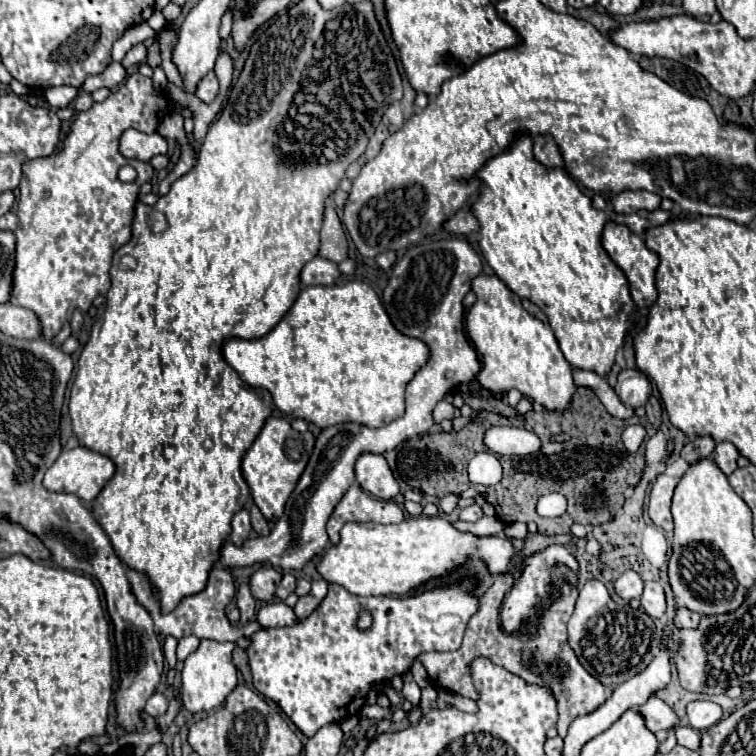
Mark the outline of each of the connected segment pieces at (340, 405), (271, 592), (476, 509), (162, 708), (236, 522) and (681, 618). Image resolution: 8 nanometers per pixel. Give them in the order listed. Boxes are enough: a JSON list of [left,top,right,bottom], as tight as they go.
[[223,281,429,429],[249,567,281,603],[459,503,483,523],[145,693,167,717],[231,509,251,545],[675,609,699,629]]

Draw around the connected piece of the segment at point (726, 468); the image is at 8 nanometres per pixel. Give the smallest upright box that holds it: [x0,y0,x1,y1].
[711,443,737,475]

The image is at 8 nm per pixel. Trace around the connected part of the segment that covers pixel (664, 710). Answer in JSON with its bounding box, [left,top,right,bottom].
[637,695,681,733]

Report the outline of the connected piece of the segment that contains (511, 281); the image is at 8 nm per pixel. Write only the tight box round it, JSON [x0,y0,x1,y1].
[473,135,685,377]

